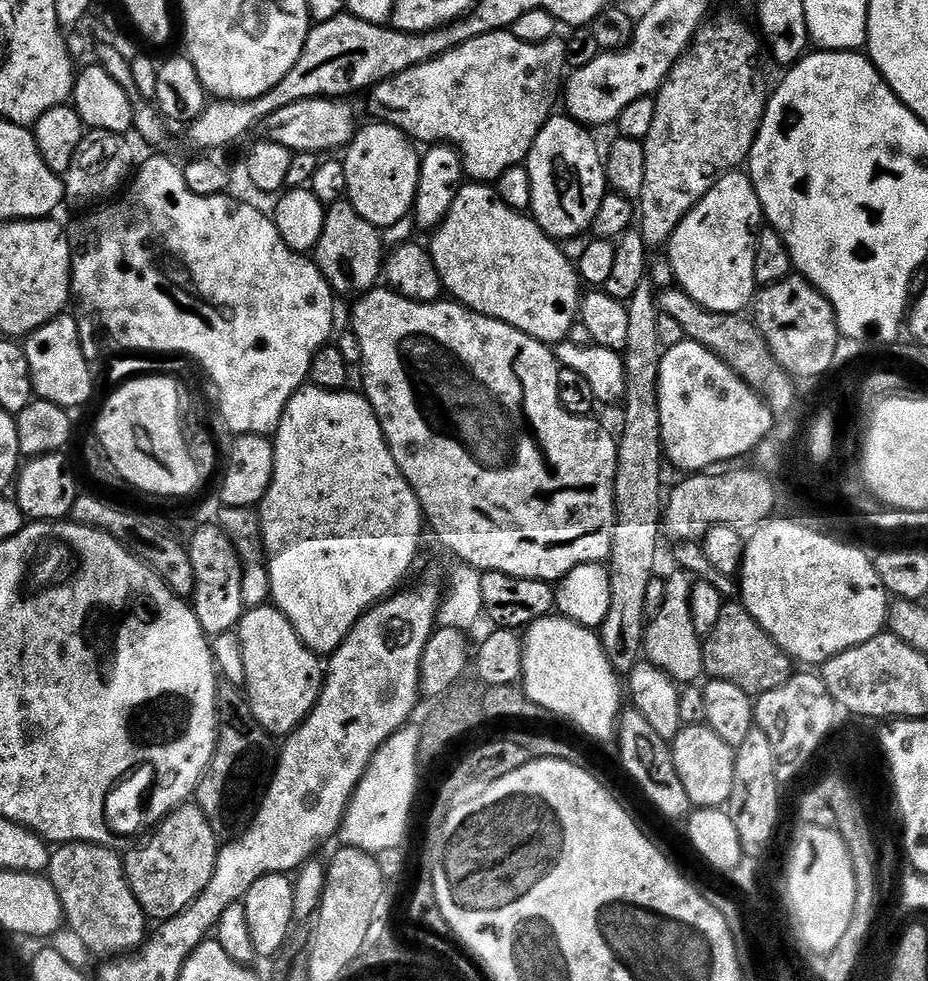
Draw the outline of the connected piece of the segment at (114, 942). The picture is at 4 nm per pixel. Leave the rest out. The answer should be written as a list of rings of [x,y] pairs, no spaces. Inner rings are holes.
[[[74,843],[61,844],[51,853],[46,878],[52,884],[60,899],[60,910],[63,919],[72,927],[72,932],[100,958],[115,958],[121,954],[131,953],[140,947],[146,939],[144,923],[146,917],[140,908],[136,896],[132,893],[132,888],[128,885],[128,878],[124,874],[124,861],[118,855],[112,853],[111,847],[102,844]]]

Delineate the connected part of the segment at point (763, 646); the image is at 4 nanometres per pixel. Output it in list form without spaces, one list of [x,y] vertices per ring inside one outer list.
[[[728,602],[718,614],[716,625],[703,641],[703,671],[713,680],[725,680],[757,698],[786,683],[794,673],[793,661],[760,628],[743,603]]]

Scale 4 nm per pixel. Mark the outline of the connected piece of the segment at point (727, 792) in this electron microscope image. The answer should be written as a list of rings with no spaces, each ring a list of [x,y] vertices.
[[[690,724],[679,729],[671,741],[670,753],[675,772],[693,807],[720,808],[729,801],[733,790],[735,751],[731,745],[722,742],[712,728]]]

